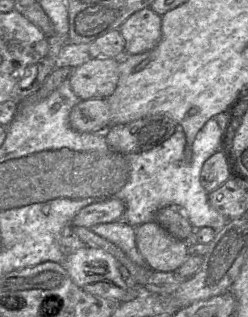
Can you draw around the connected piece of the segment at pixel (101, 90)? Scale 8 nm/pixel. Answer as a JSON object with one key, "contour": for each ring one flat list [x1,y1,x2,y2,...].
{"contour":[[91,58,71,71,70,85,81,100,108,98,114,93,119,79,117,58]]}

